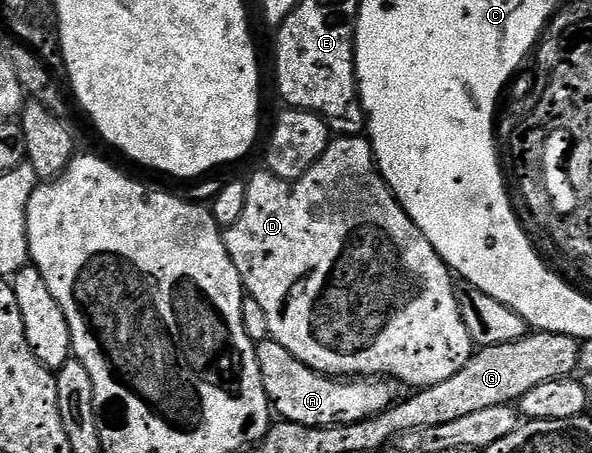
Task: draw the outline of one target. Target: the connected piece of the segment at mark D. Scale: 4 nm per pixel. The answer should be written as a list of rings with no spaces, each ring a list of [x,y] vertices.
[[[332,137],[331,143],[325,148],[323,155],[295,182],[286,182],[284,178],[279,178],[270,172],[262,173],[263,174],[255,174],[252,178],[248,177],[246,179],[247,195],[245,196],[245,208],[241,212],[241,220],[237,220],[237,224],[226,227],[223,239],[227,245],[229,256],[241,276],[244,291],[246,291],[253,300],[257,300],[257,304],[261,304],[261,309],[265,311],[265,320],[269,320],[269,332],[271,333],[273,341],[281,344],[281,348],[289,348],[289,352],[293,352],[293,356],[297,356],[297,360],[301,360],[301,364],[305,364],[309,369],[317,371],[318,374],[326,374],[328,376],[386,376],[388,379],[394,380],[404,387],[411,386],[407,388],[422,388],[432,386],[433,384],[441,384],[441,380],[449,380],[449,376],[454,376],[456,372],[461,372],[461,368],[465,368],[465,364],[471,359],[477,347],[469,336],[469,328],[465,328],[465,320],[461,320],[461,312],[459,311],[459,305],[457,304],[457,298],[455,296],[457,289],[456,279],[453,277],[452,270],[443,263],[441,256],[433,248],[433,244],[429,244],[429,240],[425,240],[425,236],[419,231],[417,224],[413,224],[410,216],[403,211],[403,205],[396,200],[395,194],[388,188],[387,181],[383,179],[382,174],[379,173],[375,165],[375,154],[372,152],[370,141],[368,141],[366,137]]]

